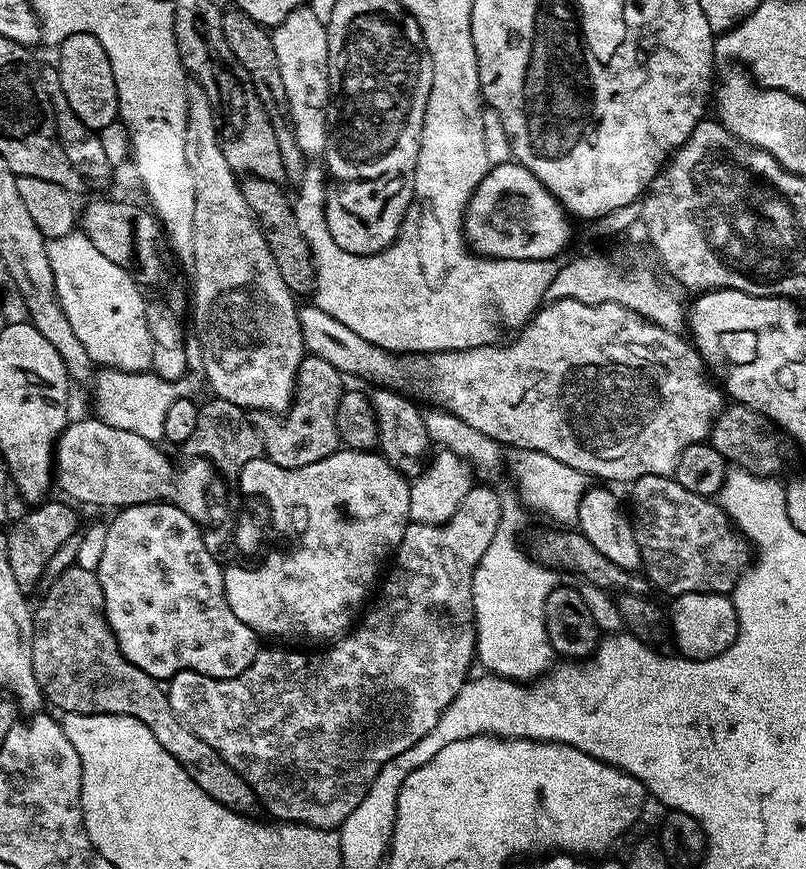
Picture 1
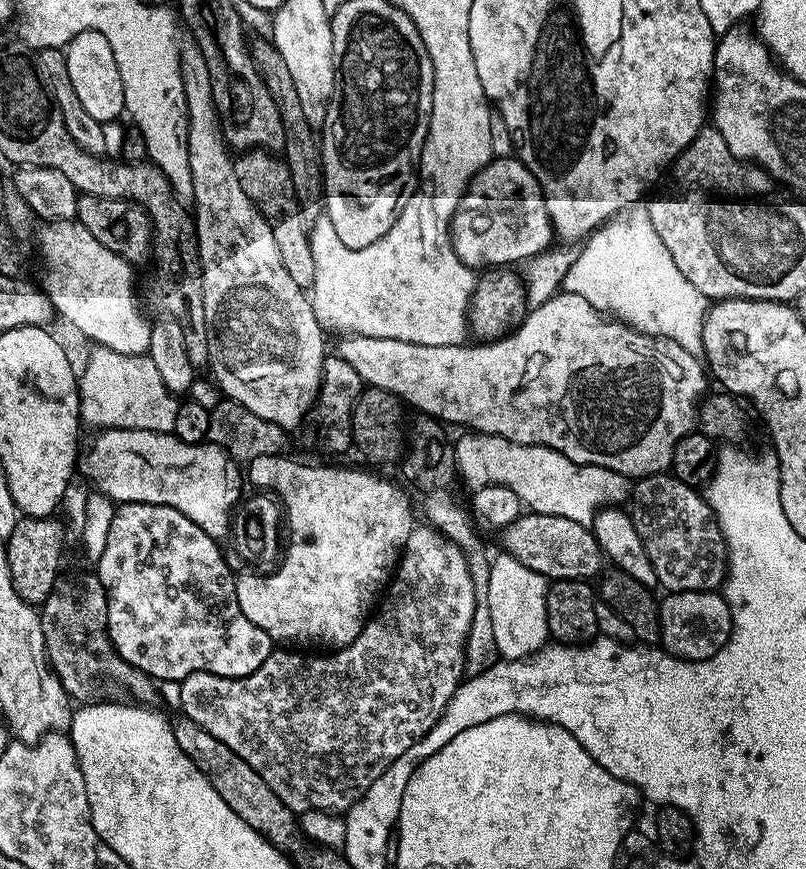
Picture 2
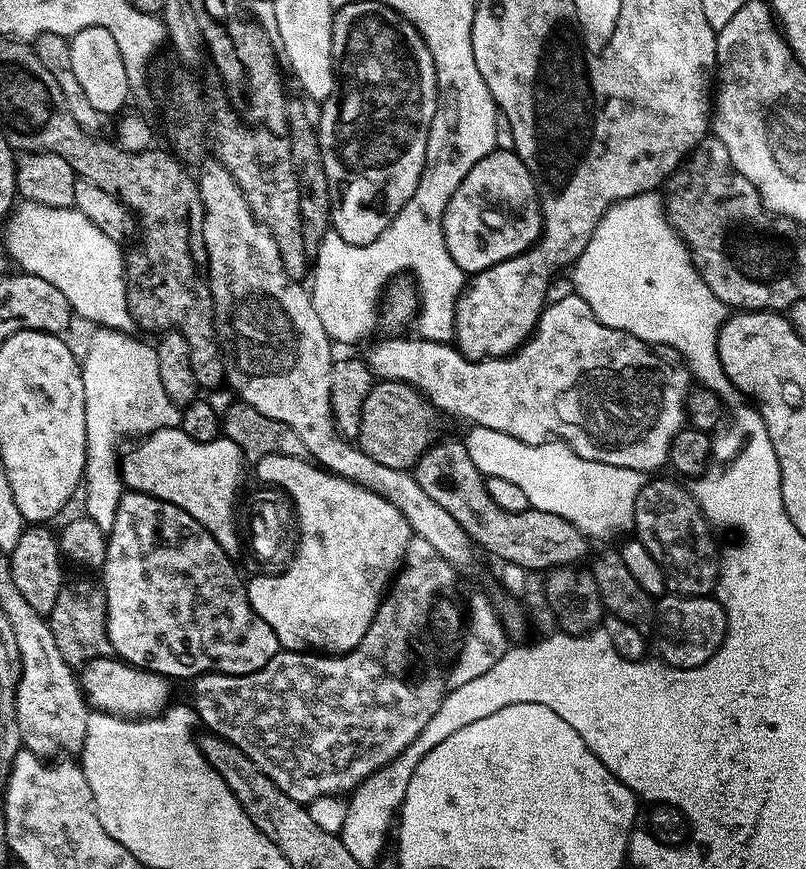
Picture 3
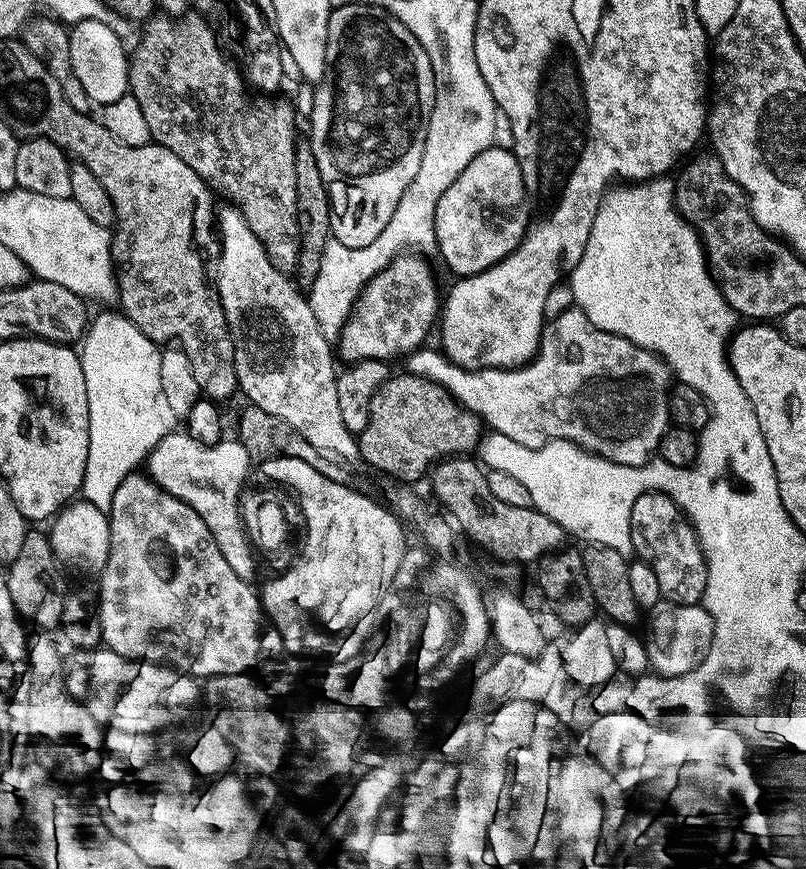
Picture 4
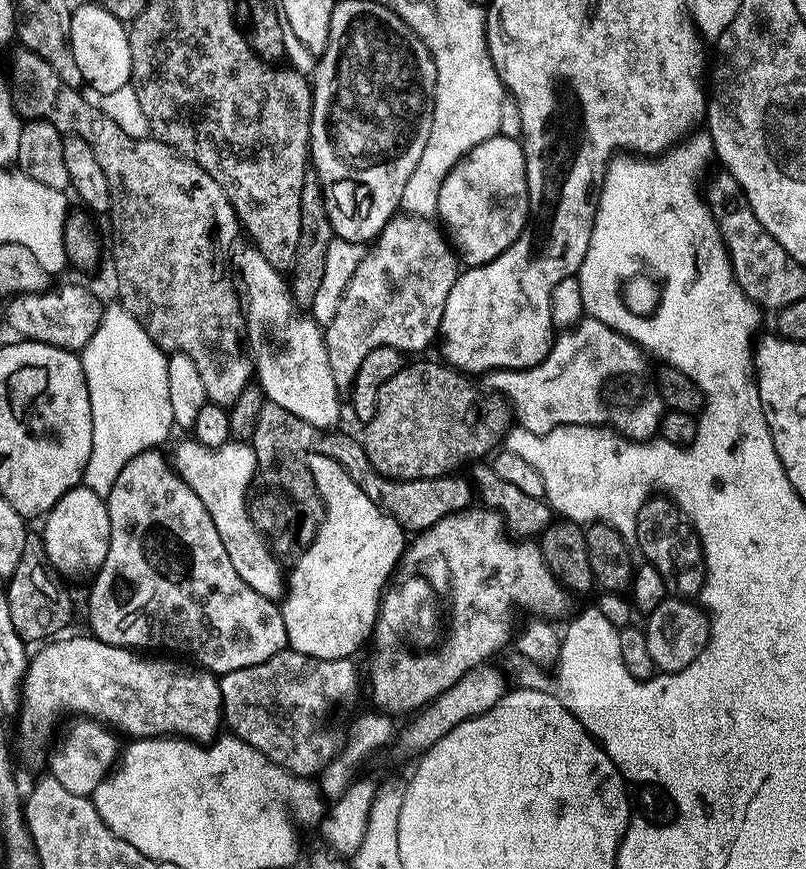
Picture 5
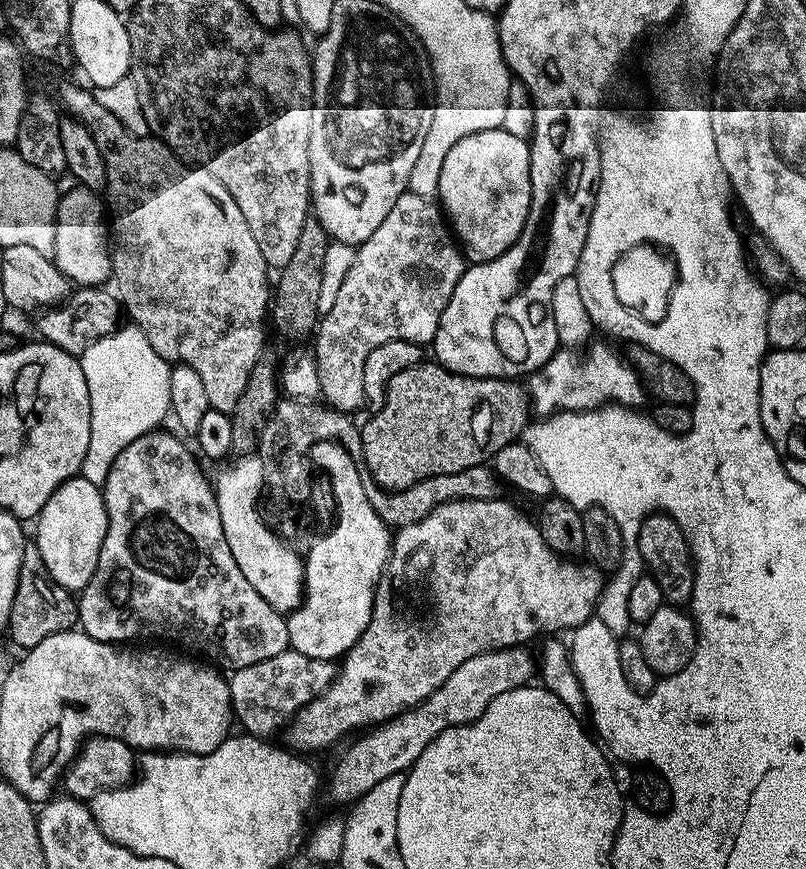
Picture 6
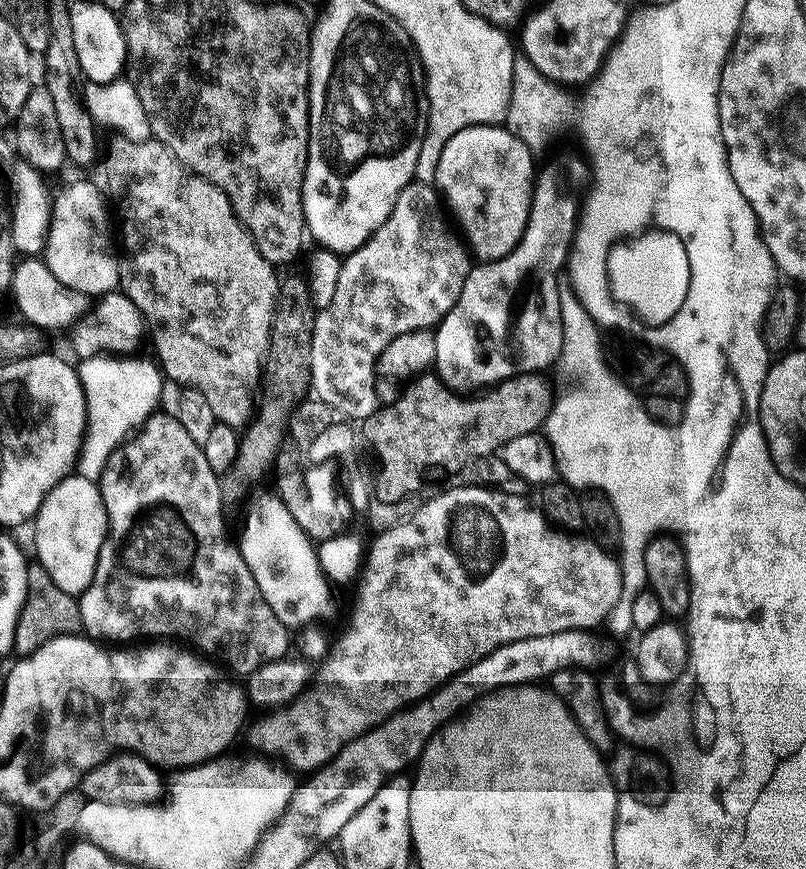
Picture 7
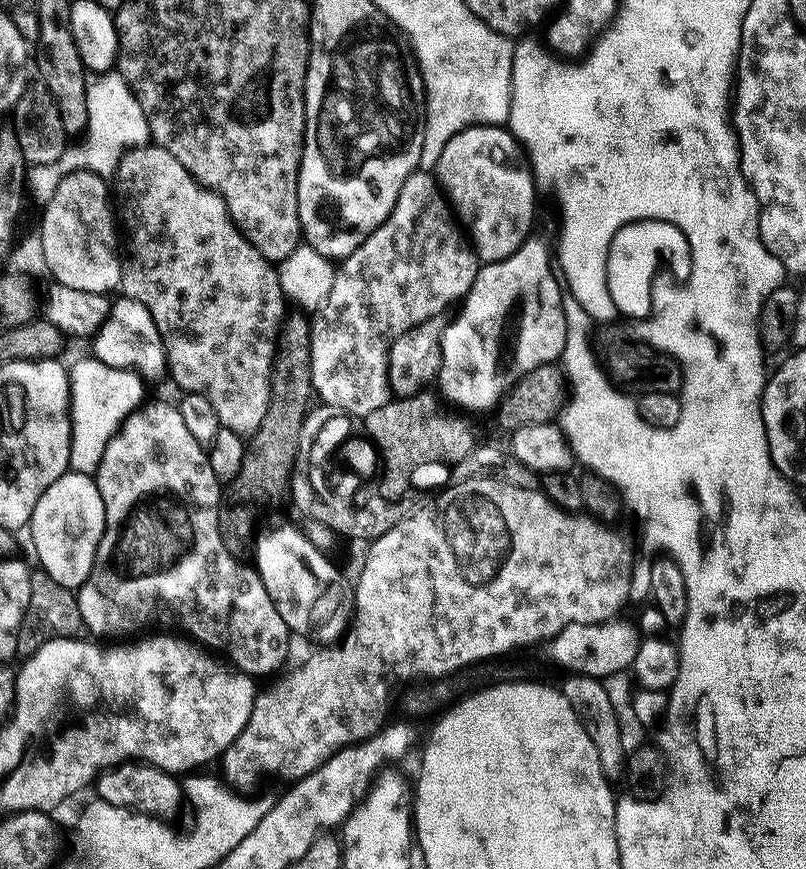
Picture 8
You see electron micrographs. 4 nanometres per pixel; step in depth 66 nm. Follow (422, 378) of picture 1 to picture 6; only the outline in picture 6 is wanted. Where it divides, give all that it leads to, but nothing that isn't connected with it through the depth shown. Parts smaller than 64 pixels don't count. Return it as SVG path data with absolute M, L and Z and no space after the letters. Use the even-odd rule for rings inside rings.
M589 343L583 349L584 356L579 356L576 350L557 350L542 367L535 369L526 383L526 391L530 397L530 408L537 417L547 418L561 410L566 412L587 412L599 409L613 402L625 406L640 406L646 397L646 385L640 379L640 373L632 367L627 359L624 360L608 344Z

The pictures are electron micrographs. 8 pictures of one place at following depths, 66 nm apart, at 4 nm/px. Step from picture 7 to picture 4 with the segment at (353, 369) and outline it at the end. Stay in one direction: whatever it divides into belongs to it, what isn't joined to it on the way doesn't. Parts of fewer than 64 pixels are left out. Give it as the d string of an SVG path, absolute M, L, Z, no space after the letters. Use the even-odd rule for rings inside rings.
M401 254L365 283L340 332L339 359L344 362L384 360L395 352L414 352L427 341L424 339L431 328L433 331L441 311L442 292L436 289L431 266L416 256Z

